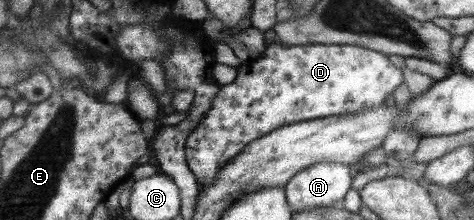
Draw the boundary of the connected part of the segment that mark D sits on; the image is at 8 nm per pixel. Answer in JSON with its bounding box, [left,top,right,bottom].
[187,44,405,188]

